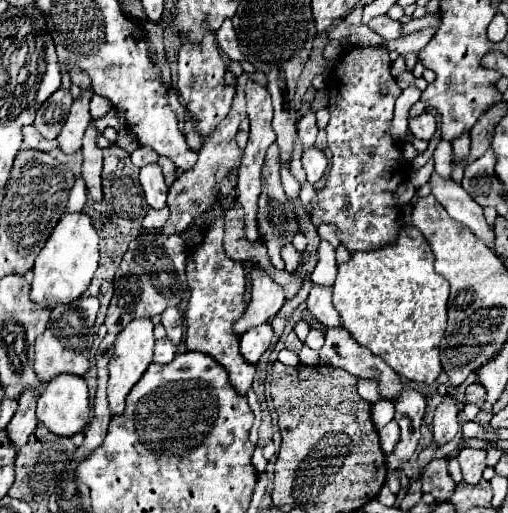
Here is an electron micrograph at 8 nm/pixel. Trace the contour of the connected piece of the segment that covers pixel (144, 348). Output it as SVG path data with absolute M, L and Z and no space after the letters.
M140 318L140 320L132 320L116 338L116 346L114 346L114 356L108 364L110 368L110 380L108 380L108 406L110 412L114 416L120 416L120 412L126 406L126 396L128 392L134 388L134 384L142 378L142 374L146 372L146 368L152 362L152 352L154 352L154 324L148 318Z

